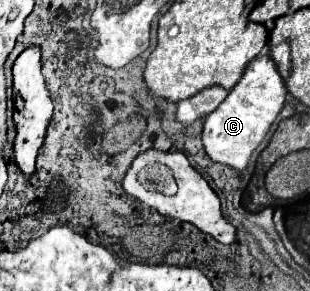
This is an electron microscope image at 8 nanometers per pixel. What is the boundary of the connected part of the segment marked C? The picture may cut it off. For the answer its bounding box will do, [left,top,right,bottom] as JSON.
[202,56,288,172]

